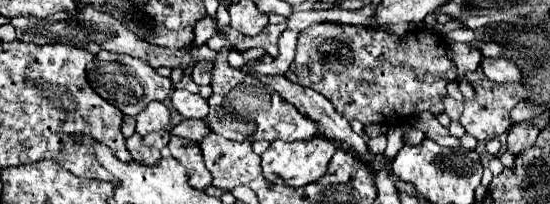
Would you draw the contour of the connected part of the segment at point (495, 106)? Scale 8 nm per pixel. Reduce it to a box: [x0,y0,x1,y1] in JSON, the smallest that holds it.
[459,66,531,142]

